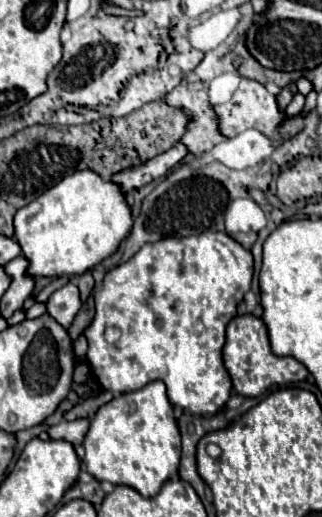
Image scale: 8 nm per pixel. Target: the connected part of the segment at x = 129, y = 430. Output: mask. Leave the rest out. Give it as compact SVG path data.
M161 380L149 382L141 390L127 392L101 406L91 420L83 448L83 464L99 482L107 480L115 486L131 486L147 498L155 496L161 484L177 474L181 456L181 434L165 384Z

